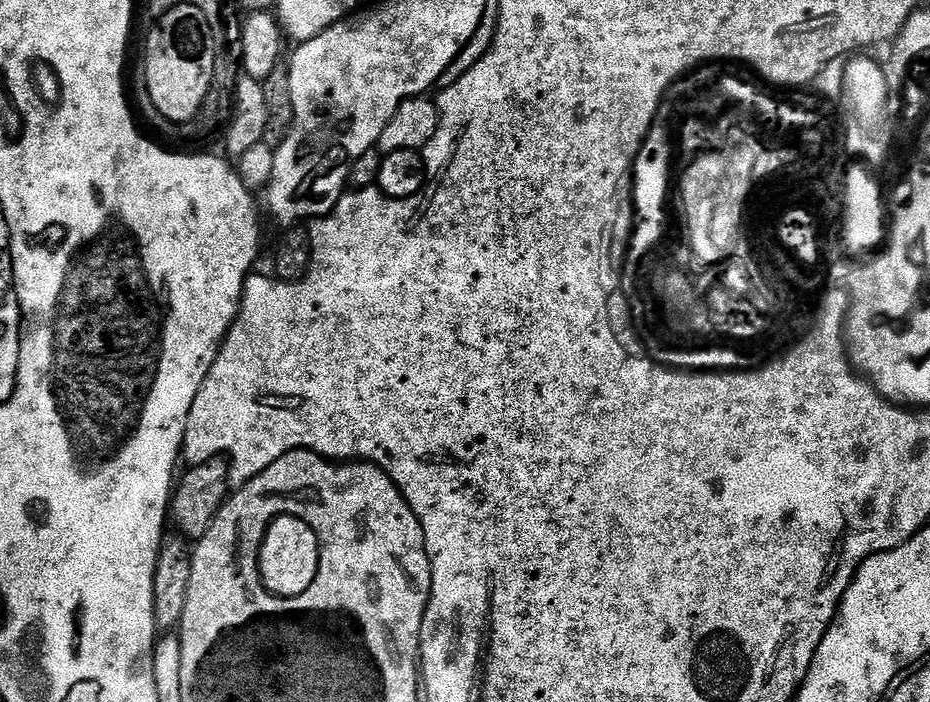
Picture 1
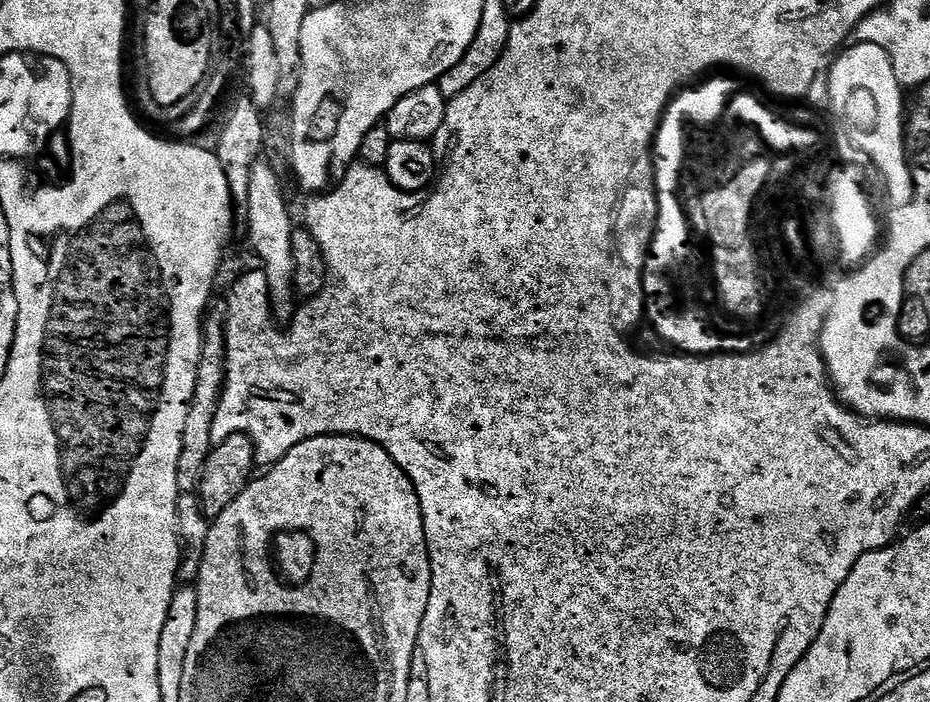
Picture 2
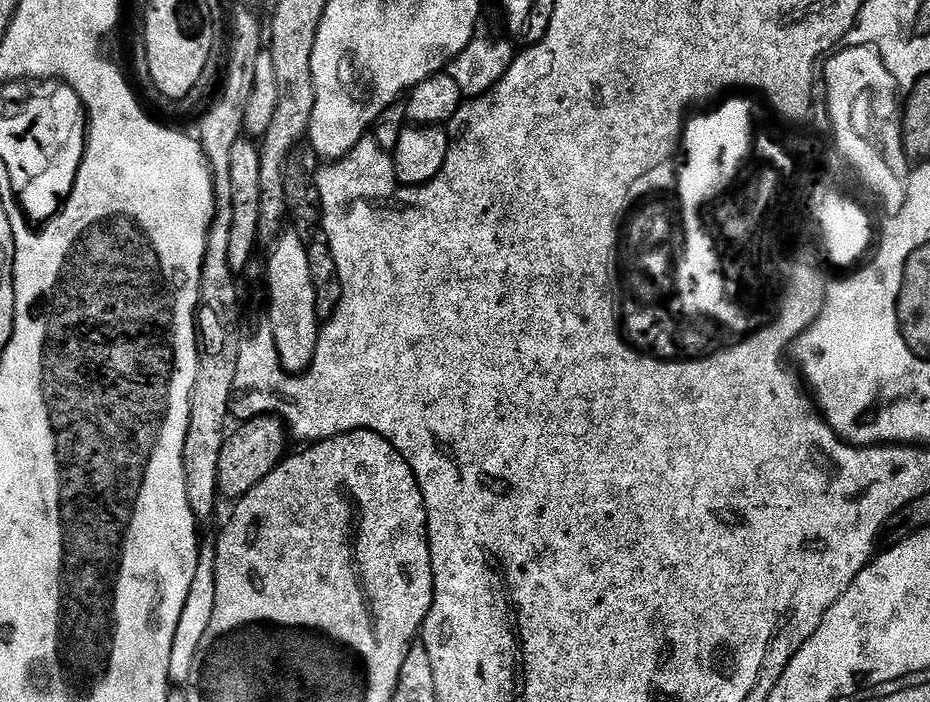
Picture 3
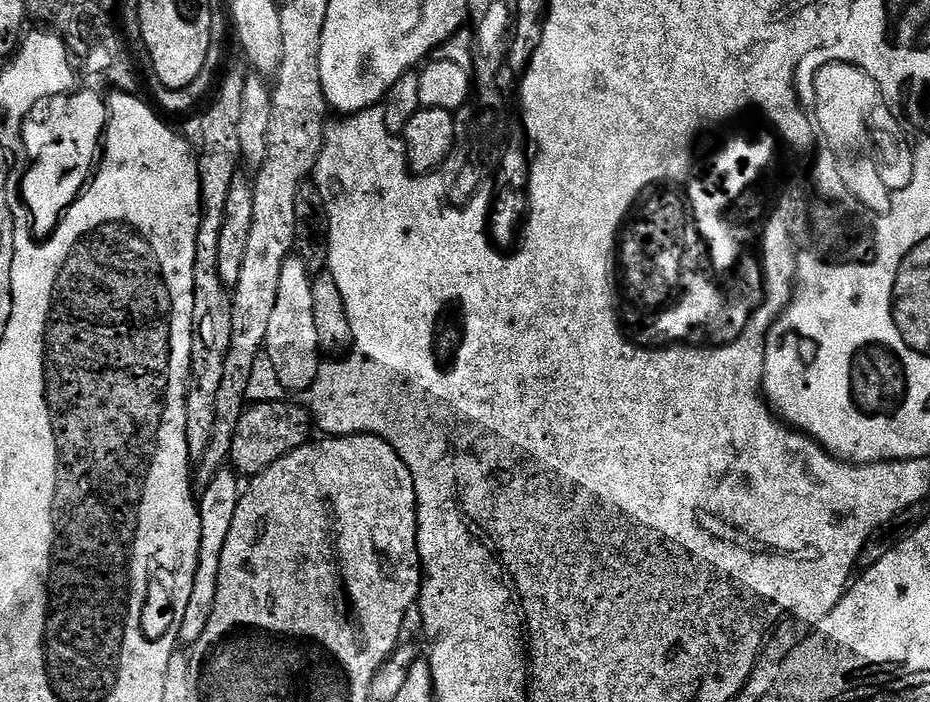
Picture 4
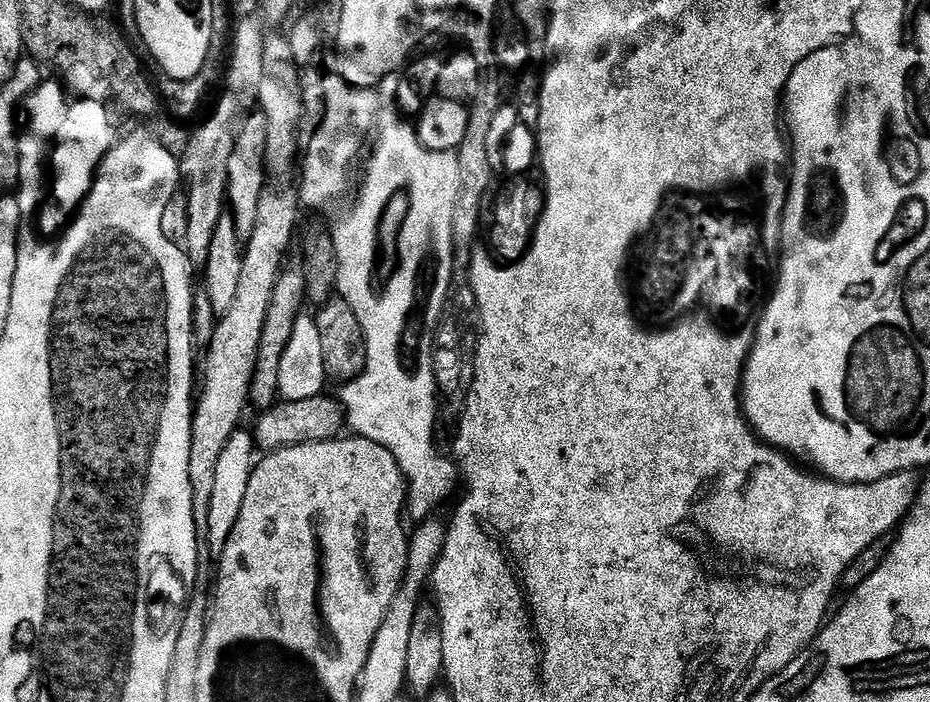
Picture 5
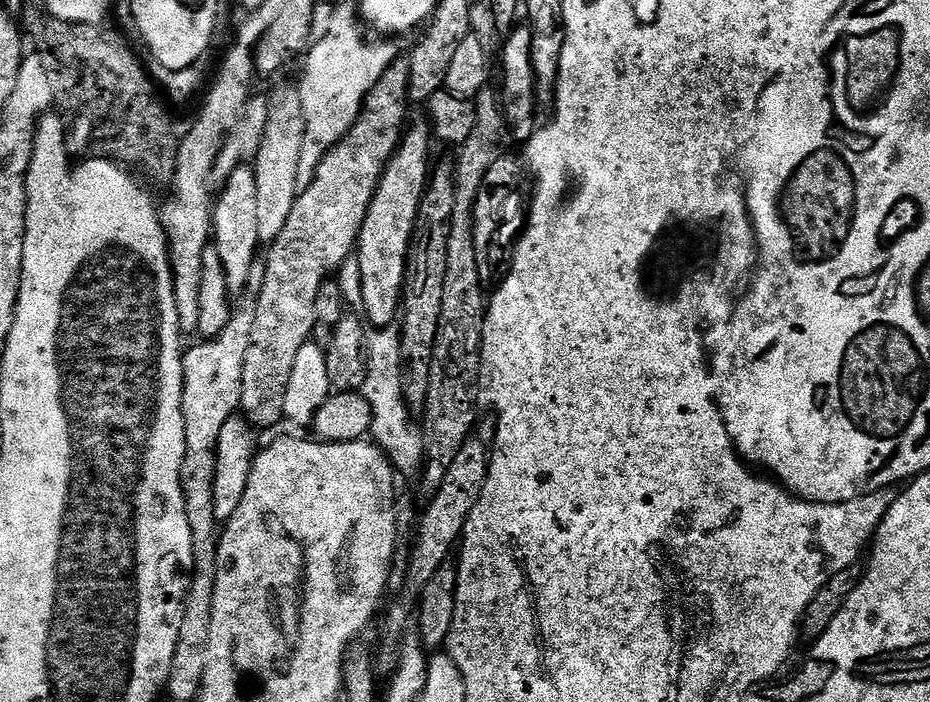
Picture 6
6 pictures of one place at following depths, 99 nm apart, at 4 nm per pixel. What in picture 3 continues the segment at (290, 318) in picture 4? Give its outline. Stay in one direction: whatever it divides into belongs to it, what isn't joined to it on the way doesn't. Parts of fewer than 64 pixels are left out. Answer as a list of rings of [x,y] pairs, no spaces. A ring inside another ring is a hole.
[[[295,231],[277,235],[268,252],[268,324],[274,338],[276,359],[285,372],[299,374],[308,369],[316,349],[318,313],[305,241]]]

